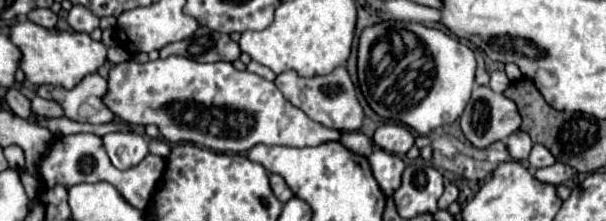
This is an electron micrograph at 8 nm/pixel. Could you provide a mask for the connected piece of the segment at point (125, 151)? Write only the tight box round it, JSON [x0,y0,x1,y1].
[103,133,149,169]

